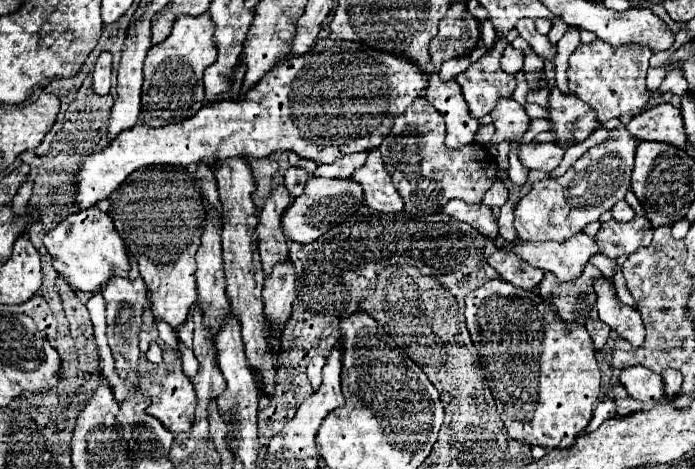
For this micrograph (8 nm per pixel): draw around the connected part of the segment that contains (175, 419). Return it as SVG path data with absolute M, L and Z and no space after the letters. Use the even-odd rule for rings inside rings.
M146 331L140 333L140 351L142 351L142 355L140 355L140 363L138 363L138 387L146 395L146 399L152 403L148 407L148 415L160 419L162 425L168 431L172 431L172 433L190 431L192 423L194 423L194 409L196 409L196 395L194 395L192 381L182 373L182 359L180 359L180 355L172 347L168 347L162 339L154 337L154 341L164 351L164 361L160 365L154 365L154 363L150 363L146 359L146 351L150 347L150 331L148 333Z

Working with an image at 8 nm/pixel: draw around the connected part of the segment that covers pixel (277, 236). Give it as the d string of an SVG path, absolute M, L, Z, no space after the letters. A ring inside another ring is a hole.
M280 185L270 193L262 209L260 225L256 227L256 237L266 275L270 275L274 263L288 261L288 239L282 235L282 215L286 207L290 207L290 203L292 203L290 193L286 191L284 185Z

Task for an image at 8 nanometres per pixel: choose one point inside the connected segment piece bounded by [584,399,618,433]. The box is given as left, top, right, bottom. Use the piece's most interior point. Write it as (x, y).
(606, 409)

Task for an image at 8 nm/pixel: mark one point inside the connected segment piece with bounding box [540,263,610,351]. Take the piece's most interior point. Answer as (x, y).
(574, 301)

